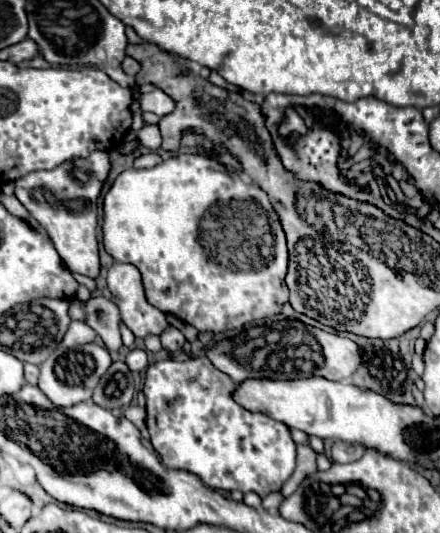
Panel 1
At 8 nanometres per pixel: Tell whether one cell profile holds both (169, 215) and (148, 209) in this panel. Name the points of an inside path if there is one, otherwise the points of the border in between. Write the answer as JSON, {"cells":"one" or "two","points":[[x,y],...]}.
{"cells":"one","points":[[157,221]]}

